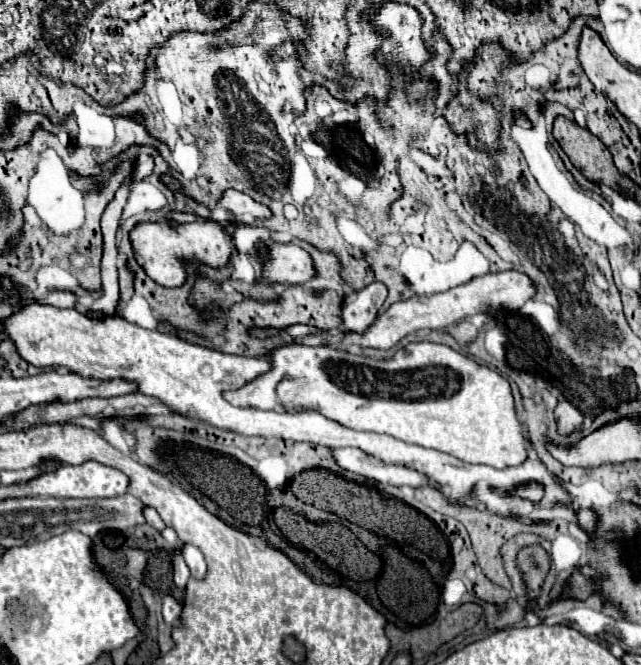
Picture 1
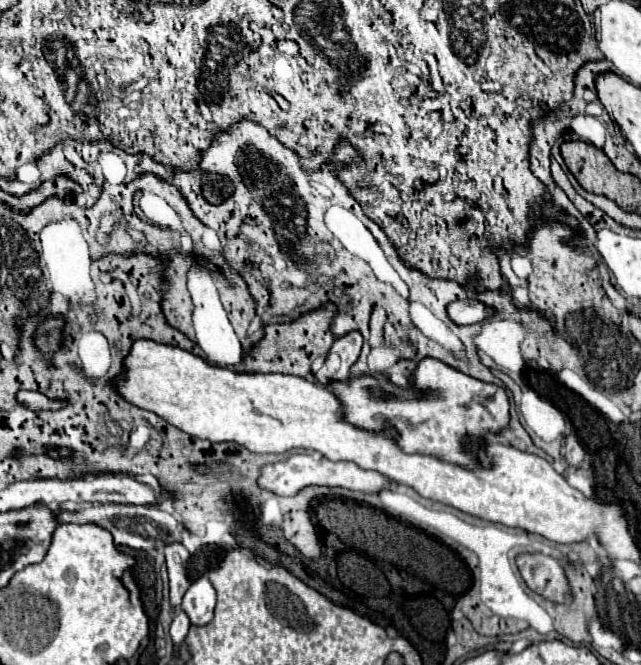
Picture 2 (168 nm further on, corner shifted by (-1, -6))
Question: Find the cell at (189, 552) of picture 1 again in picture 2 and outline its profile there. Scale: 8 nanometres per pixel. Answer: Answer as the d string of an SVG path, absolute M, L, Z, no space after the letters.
M202 574L196 580L192 580L190 588L186 590L184 600L182 600L182 610L188 612L190 622L198 624L198 626L210 622L214 604L216 604L216 590L214 590L212 582L208 580L208 576Z

